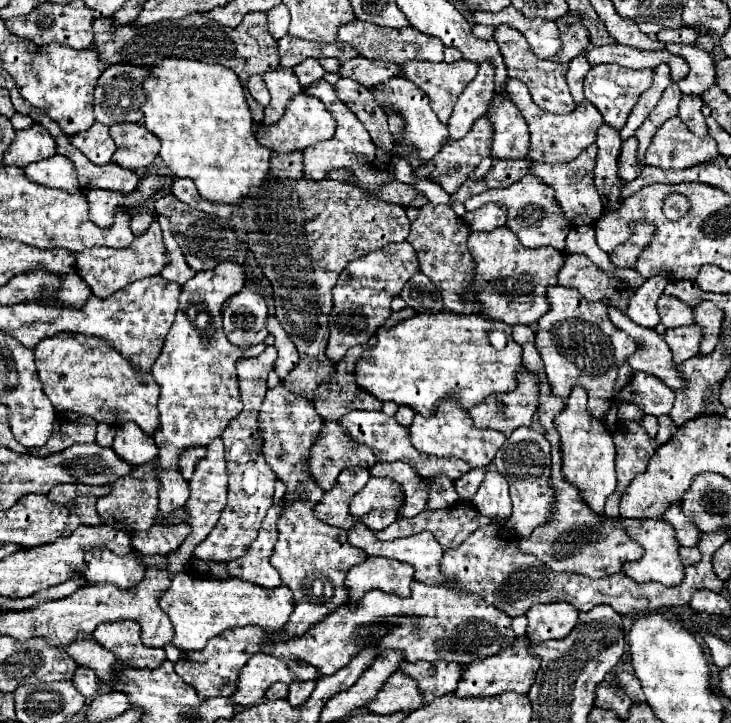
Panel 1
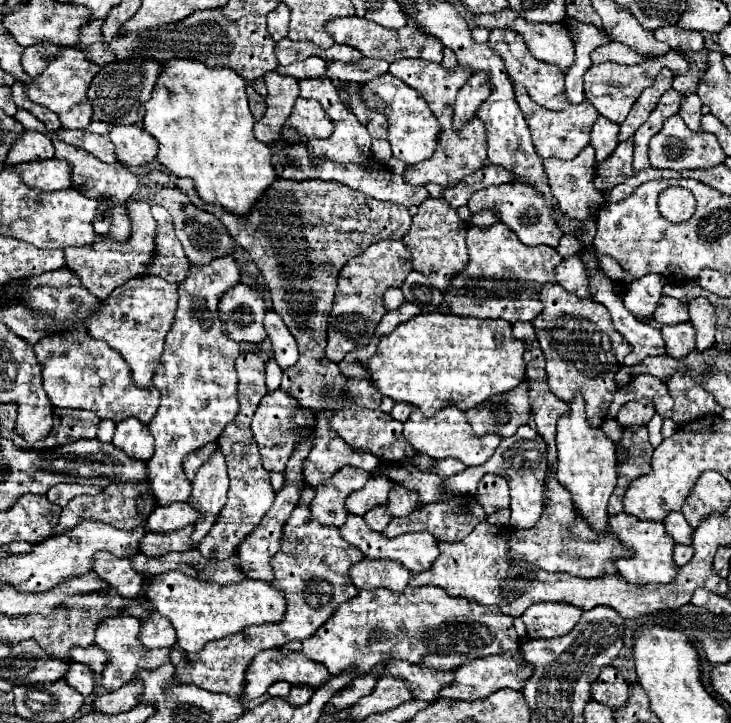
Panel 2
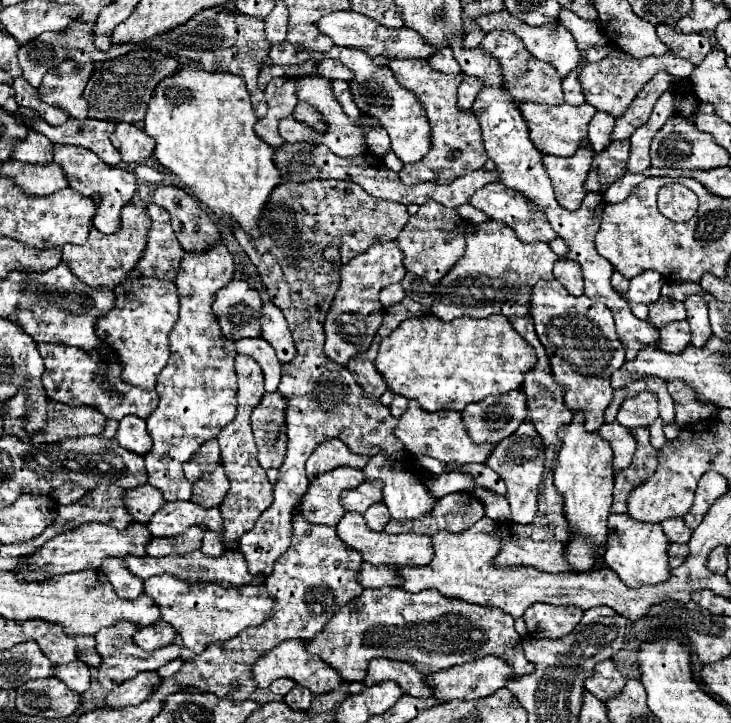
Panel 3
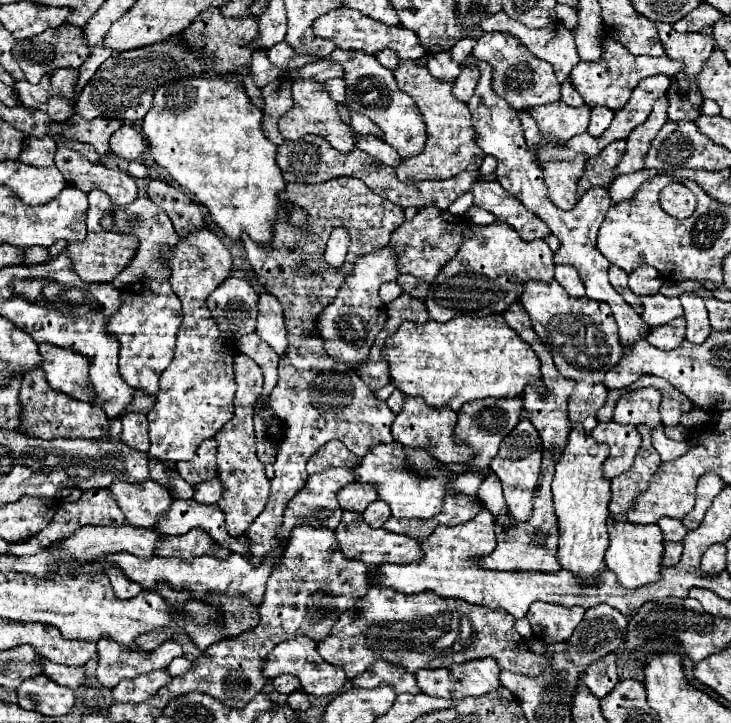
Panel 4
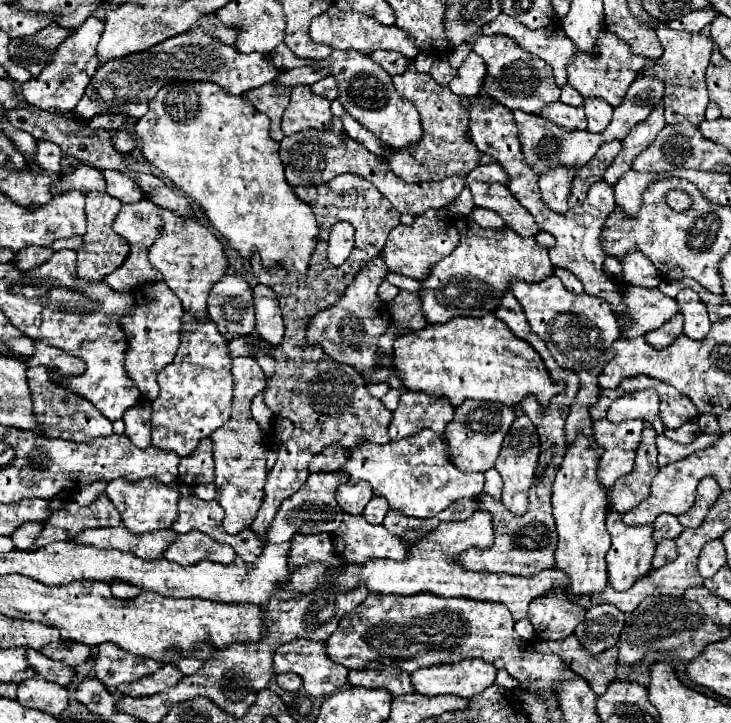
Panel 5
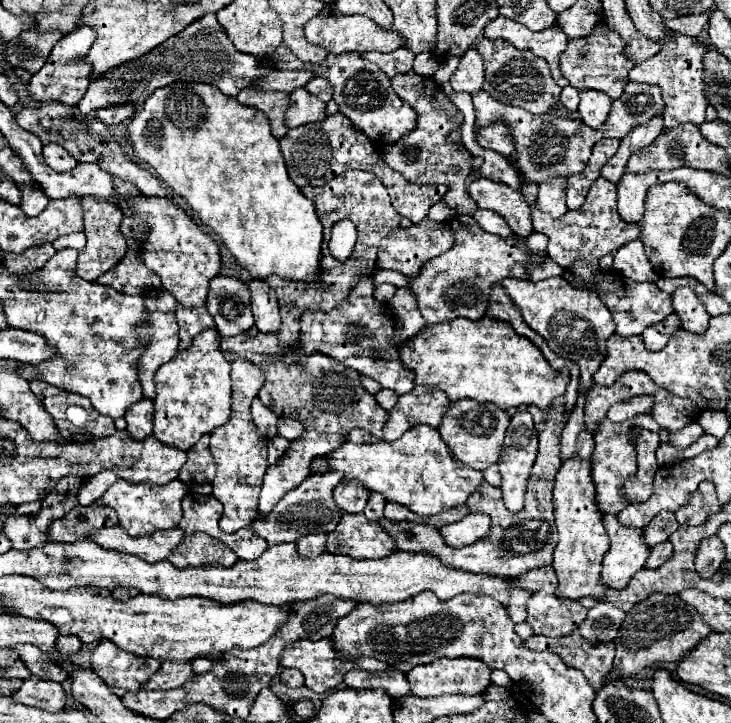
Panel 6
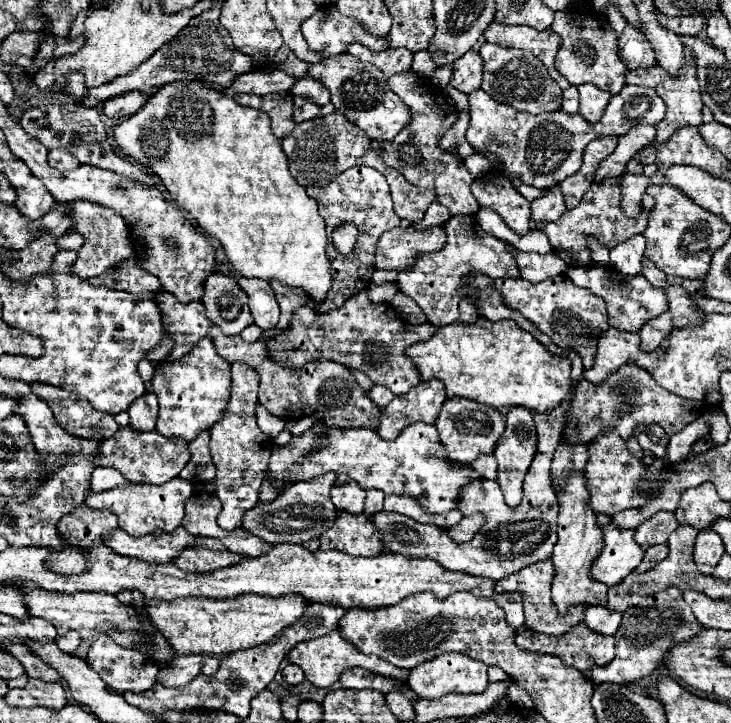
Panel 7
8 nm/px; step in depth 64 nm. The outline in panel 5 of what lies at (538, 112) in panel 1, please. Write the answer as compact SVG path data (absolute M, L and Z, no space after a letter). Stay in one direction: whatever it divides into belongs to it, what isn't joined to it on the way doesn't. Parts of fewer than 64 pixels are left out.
M552 102L540 110L540 116L548 118L548 122L552 122L560 128L566 128L568 132L586 128L586 114L584 114L582 106L574 108L574 106L566 106L562 102Z

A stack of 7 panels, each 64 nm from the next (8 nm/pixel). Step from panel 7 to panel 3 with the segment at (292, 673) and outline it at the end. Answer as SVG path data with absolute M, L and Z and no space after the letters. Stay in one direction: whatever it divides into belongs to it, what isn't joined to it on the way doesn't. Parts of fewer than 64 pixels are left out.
M280 678L270 686L270 692L278 694L278 696L286 696L294 686L296 686L296 682L292 682L290 678Z

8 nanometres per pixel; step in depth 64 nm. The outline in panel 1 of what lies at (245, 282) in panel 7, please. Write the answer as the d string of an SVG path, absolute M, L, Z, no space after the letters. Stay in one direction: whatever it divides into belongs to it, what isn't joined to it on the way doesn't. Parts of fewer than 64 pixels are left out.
M270 316L266 326L268 326L268 332L274 334L274 338L276 338L274 346L278 350L278 360L276 360L274 372L278 374L280 380L284 380L288 376L288 372L298 364L298 350L292 344L292 340L288 338L288 334L284 332L284 328L280 326L280 322L276 320L276 316Z

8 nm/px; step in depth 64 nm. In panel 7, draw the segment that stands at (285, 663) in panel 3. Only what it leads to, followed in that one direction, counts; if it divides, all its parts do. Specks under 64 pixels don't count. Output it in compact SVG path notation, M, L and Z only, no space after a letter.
M338 630L330 632L328 636L322 636L322 638L314 638L314 640L306 640L306 642L300 642L296 644L290 652L288 652L288 660L292 664L298 664L304 674L306 674L306 680L316 686L316 688L330 688L338 682L340 674L348 668L366 668L374 674L382 674L382 676L390 676L390 678L400 678L400 680L406 680L408 678L408 670L402 670L402 668L396 668L392 664L388 664L386 660L380 660L378 656L366 656L362 652L358 652L356 648L352 648L350 642L346 642Z

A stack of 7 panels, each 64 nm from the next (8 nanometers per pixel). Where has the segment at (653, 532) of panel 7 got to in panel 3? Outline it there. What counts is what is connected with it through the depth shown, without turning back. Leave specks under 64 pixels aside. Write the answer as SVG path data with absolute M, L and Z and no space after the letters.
M668 518L662 522L662 528L664 528L664 534L668 536L670 542L686 544L690 540L690 534L692 534L692 530L684 524L682 518Z

